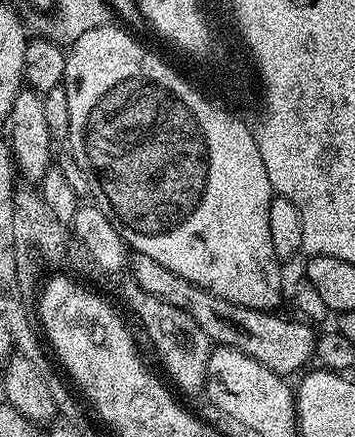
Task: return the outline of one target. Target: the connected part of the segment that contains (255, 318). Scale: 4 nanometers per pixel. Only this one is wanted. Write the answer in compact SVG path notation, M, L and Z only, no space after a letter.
M136 254L130 260L129 271L138 281L139 287L147 293L161 297L161 301L173 305L173 309L177 309L179 313L189 313L189 317L193 317L193 321L197 321L197 325L205 329L212 344L237 349L245 353L245 357L253 357L253 361L265 365L273 373L291 377L294 371L302 372L308 366L306 363L315 359L317 331L310 322L294 323L291 319L282 319L275 315L279 313L258 311L252 307L237 305L233 301L225 301L225 297L217 297L212 291L206 291L193 281L185 281L185 277L173 273L173 269L157 265L153 257Z

